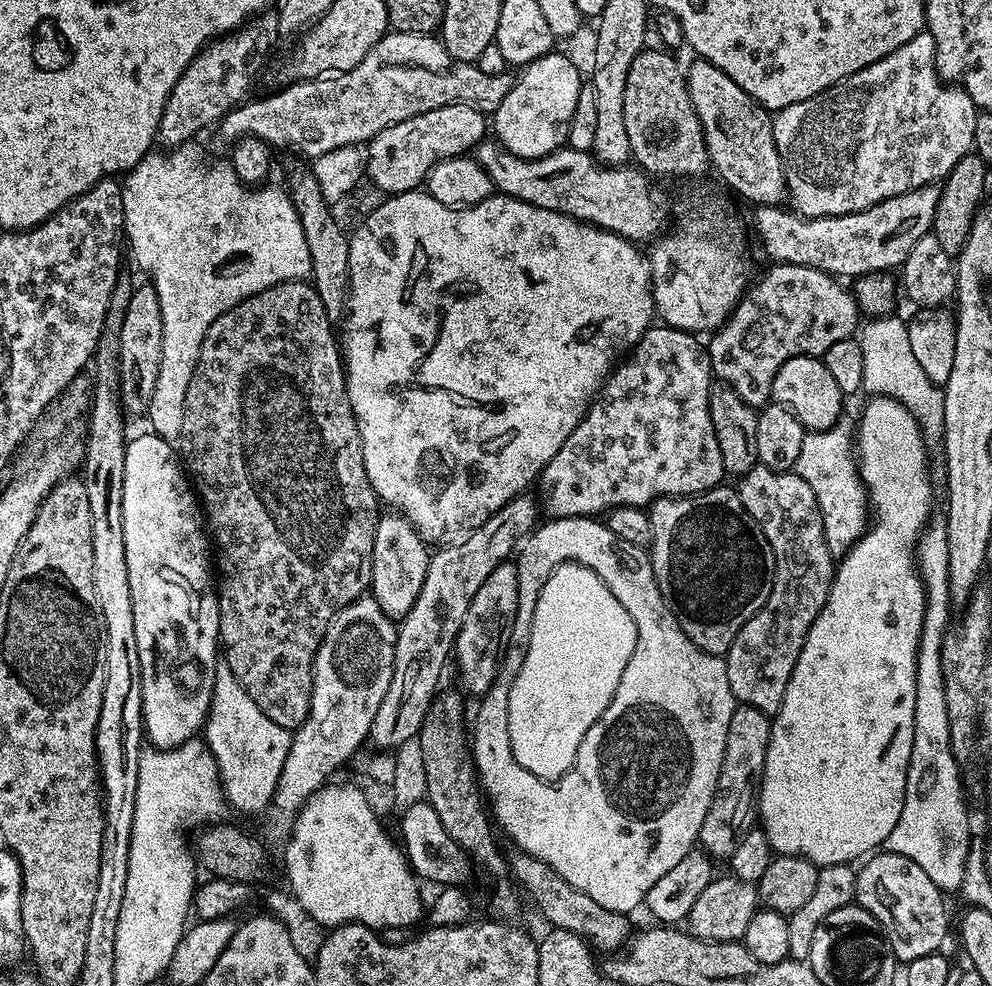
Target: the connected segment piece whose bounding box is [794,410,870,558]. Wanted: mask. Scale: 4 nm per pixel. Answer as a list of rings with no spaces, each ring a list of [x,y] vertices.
[[[841,412],[834,426],[821,432],[808,432],[802,438],[802,451],[794,469],[809,484],[810,490],[814,490],[814,498],[818,498],[822,530],[833,558],[846,555],[860,541],[870,523],[868,489],[860,481],[858,460],[852,449],[854,416],[850,412]]]

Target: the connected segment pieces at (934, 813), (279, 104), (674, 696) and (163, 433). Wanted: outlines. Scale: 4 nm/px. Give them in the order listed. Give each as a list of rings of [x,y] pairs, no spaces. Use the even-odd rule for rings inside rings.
[[[940,514],[933,515],[929,525],[924,529],[920,536],[920,542],[916,546],[916,563],[920,570],[920,576],[924,580],[924,593],[928,601],[926,602],[926,614],[924,615],[924,625],[922,626],[922,634],[918,642],[918,654],[916,655],[916,685],[914,686],[914,746],[910,750],[910,766],[906,774],[906,798],[902,802],[902,814],[898,814],[898,826],[894,826],[894,830],[890,830],[890,834],[884,840],[882,845],[883,851],[893,852],[894,854],[902,854],[906,858],[910,858],[910,862],[918,862],[918,866],[922,866],[922,870],[926,870],[926,874],[930,874],[930,878],[934,882],[934,886],[938,886],[940,891],[945,894],[955,893],[962,886],[962,878],[966,874],[966,856],[968,854],[968,841],[970,839],[970,831],[968,832],[968,812],[964,809],[964,792],[960,789],[960,768],[956,756],[952,753],[952,739],[950,738],[950,718],[946,710],[946,686],[942,678],[942,646],[944,638],[949,631],[948,618],[952,614],[954,601],[952,598],[952,583],[950,582],[950,546],[948,545],[948,535],[946,534],[947,519]]]
[[[389,30],[376,43],[374,50],[370,50],[370,54],[366,54],[366,58],[362,58],[362,62],[358,62],[358,66],[354,66],[354,70],[337,72],[314,80],[292,82],[284,86],[281,92],[274,93],[273,96],[264,96],[261,100],[249,99],[245,103],[239,104],[230,114],[224,116],[218,125],[218,131],[228,139],[228,142],[235,142],[242,136],[253,136],[254,138],[262,138],[273,149],[289,148],[290,151],[301,152],[302,155],[309,156],[309,158],[330,154],[330,150],[363,145],[365,142],[373,140],[382,130],[394,126],[395,123],[392,118],[360,118],[360,88],[358,86],[362,86],[362,88],[370,86],[372,90],[376,90],[374,88],[376,86],[374,74],[376,74],[376,68],[384,66],[384,64],[410,62],[410,64],[424,64],[430,68],[442,68],[442,66],[446,66],[446,56],[444,56],[446,52],[443,41],[435,35]]]
[[[548,518],[545,521],[540,526],[540,540],[532,540],[532,556],[524,556],[524,580],[540,580],[540,572],[552,572],[548,568],[548,564],[554,565],[555,568],[560,567],[556,556],[565,558],[580,556],[582,567],[590,568],[594,574],[600,576],[609,590],[616,594],[618,602],[622,602],[622,606],[626,606],[626,614],[630,614],[634,618],[638,637],[634,642],[634,654],[630,658],[630,662],[626,662],[624,679],[618,682],[616,697],[610,702],[608,711],[600,715],[600,720],[594,722],[594,726],[590,730],[586,730],[586,738],[583,744],[578,746],[576,763],[567,776],[561,776],[555,782],[540,780],[525,768],[513,763],[511,766],[503,768],[500,780],[492,780],[492,786],[494,786],[492,793],[490,793],[490,788],[483,788],[482,792],[489,801],[497,800],[504,806],[504,810],[500,810],[494,820],[501,833],[503,833],[502,831],[512,832],[512,840],[519,851],[528,852],[534,858],[538,858],[549,864],[554,870],[558,870],[558,874],[562,874],[562,878],[566,878],[570,882],[570,886],[582,888],[586,894],[590,894],[594,898],[594,902],[607,904],[610,910],[628,914],[631,913],[632,904],[638,903],[639,900],[641,903],[642,898],[647,897],[648,888],[654,886],[654,882],[658,878],[662,878],[662,874],[666,870],[670,870],[680,861],[681,856],[685,856],[689,852],[688,840],[695,841],[702,830],[704,810],[710,806],[712,801],[712,789],[718,782],[720,773],[720,758],[726,750],[728,731],[724,729],[724,708],[736,708],[737,703],[733,696],[724,700],[724,679],[728,677],[726,663],[722,662],[719,656],[705,654],[694,642],[688,640],[688,635],[680,631],[678,618],[672,616],[670,606],[662,598],[662,594],[656,590],[654,570],[650,566],[650,556],[647,551],[641,550],[638,546],[624,544],[622,538],[612,540],[614,533],[607,526],[602,526],[601,521],[596,518],[570,520]]]
[[[181,146],[171,150],[153,150],[137,162],[131,172],[122,180],[122,206],[124,207],[124,234],[127,251],[132,251],[136,264],[145,272],[147,279],[157,291],[158,301],[162,310],[162,362],[158,362],[158,382],[154,382],[154,398],[150,398],[150,406],[146,413],[146,420],[152,423],[151,431],[169,442],[179,441],[182,434],[182,414],[186,414],[186,390],[190,390],[190,378],[194,374],[194,366],[198,362],[198,354],[202,350],[202,342],[206,330],[210,330],[212,323],[229,308],[238,306],[246,298],[258,294],[275,284],[287,280],[304,280],[311,277],[310,249],[306,246],[306,235],[303,234],[302,222],[299,220],[298,210],[291,195],[280,188],[269,186],[252,187],[241,182],[231,163],[207,164],[204,156],[196,146]]]

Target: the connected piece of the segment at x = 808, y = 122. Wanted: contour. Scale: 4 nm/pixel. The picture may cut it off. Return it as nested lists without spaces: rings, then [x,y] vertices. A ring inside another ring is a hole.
[[[923,31],[886,58],[819,92],[806,102],[786,106],[772,121],[774,142],[782,158],[786,200],[791,211],[810,216],[845,216],[886,198],[943,181],[961,158],[973,151],[976,103],[963,88],[941,80],[936,69],[934,38]]]

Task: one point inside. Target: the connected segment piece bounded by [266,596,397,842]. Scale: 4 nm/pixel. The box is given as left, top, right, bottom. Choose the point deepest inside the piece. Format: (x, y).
(353, 667)

